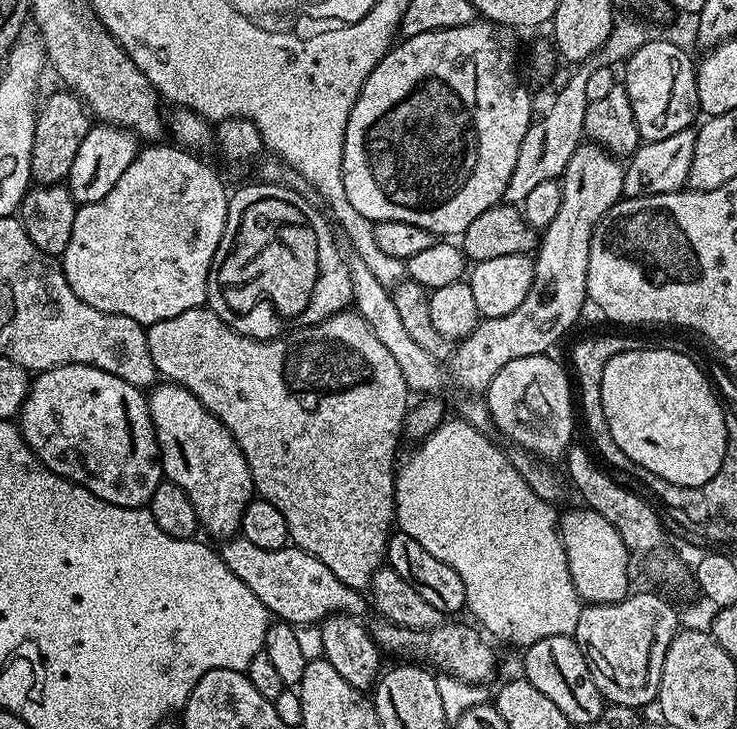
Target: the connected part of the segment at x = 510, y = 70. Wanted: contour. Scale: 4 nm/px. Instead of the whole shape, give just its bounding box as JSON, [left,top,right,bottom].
[342,18,534,238]

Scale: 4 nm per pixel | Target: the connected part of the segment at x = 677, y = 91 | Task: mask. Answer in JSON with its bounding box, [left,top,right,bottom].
[622,38,701,141]

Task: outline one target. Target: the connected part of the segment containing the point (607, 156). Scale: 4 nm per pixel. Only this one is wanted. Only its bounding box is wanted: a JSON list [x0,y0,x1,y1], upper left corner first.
[450,142,625,394]

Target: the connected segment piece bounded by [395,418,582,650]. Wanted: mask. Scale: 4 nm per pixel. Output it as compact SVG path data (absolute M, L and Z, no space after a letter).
M459 418L445 419L444 423L436 427L428 436L423 437L419 441L420 449L405 464L403 461L396 477L395 523L399 531L410 534L410 538L417 540L422 545L422 550L430 550L430 554L434 554L438 562L446 562L446 566L454 566L454 570L458 570L458 578L462 578L462 586L466 586L467 611L472 611L471 619L489 637L497 636L504 644L517 644L517 649L520 650L530 647L542 638L575 637L582 601L578 590L574 590L574 578L570 578L570 566L566 562L566 550L562 546L558 527L558 512L552 509L555 507L549 501L538 498L538 494L534 494L534 490L526 486L526 478L522 478L522 474L518 474L518 470L510 466L505 449L503 447L500 449L494 441L495 439L484 436L478 430L474 430L474 426Z

